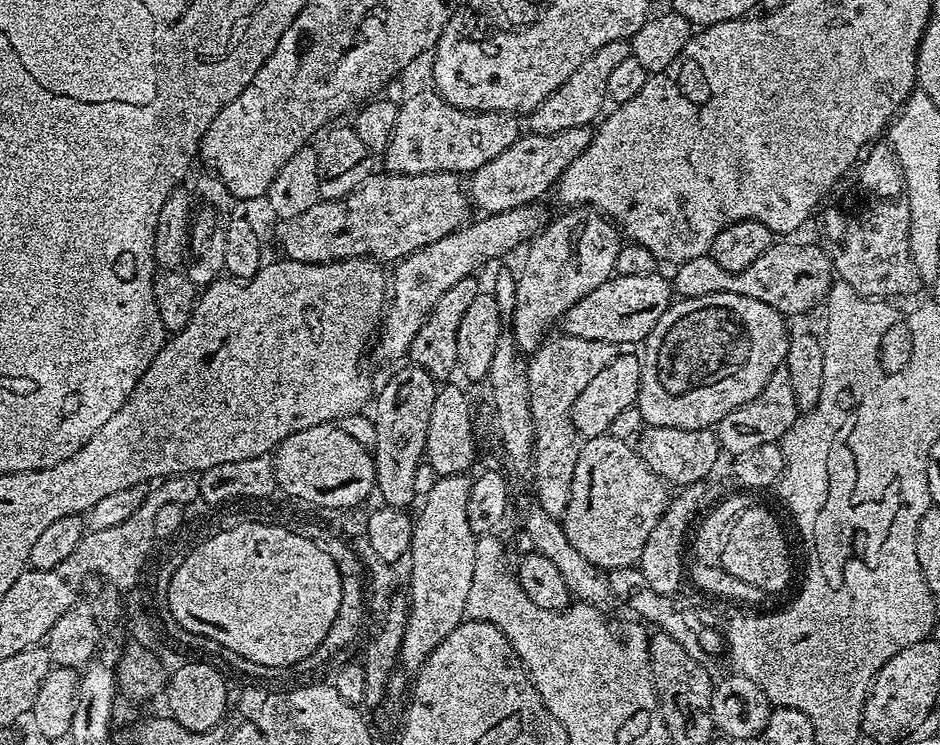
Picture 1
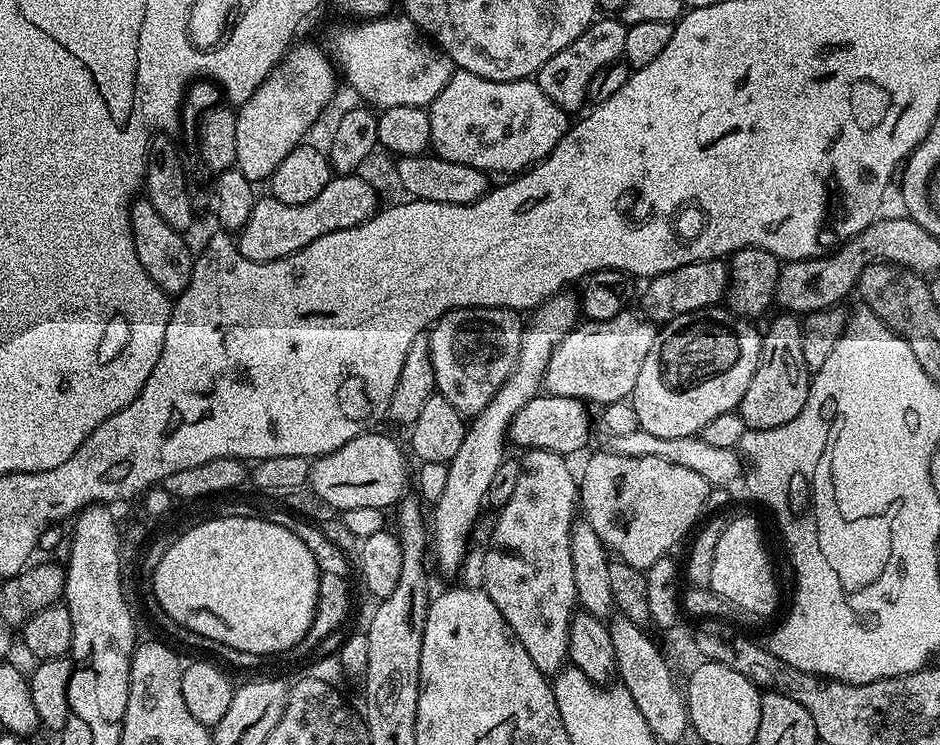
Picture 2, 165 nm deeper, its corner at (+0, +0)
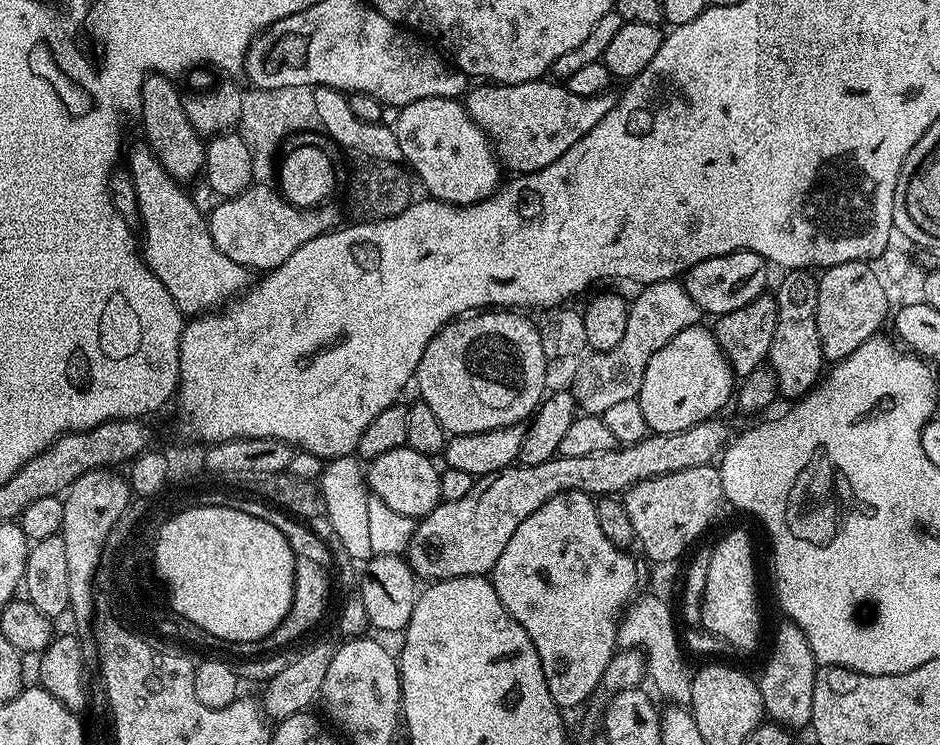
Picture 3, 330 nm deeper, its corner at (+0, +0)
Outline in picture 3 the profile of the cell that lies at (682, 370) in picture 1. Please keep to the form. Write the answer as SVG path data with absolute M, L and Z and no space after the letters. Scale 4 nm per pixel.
M697 326L694 328L687 328L682 330L682 334L674 334L674 338L670 338L670 342L666 342L666 346L662 346L662 350L658 350L658 354L654 354L654 358L650 358L650 362L646 366L646 374L642 378L642 386L640 387L640 395L638 397L640 405L642 406L642 414L646 418L649 429L656 434L667 434L669 432L681 432L686 430L690 426L700 424L704 420L711 420L728 404L728 399L733 399L734 396L734 384L732 388L732 380L734 381L734 373L730 362L724 357L724 352L718 346L715 335L711 331L708 332L704 329L704 326Z

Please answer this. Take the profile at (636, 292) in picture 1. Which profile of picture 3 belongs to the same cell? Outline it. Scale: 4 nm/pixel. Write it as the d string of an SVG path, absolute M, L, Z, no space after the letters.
M731 252L725 256L706 258L689 268L682 277L682 283L690 298L698 302L701 313L715 318L725 316L750 302L754 298L765 295L768 284L770 265L763 256L753 252Z

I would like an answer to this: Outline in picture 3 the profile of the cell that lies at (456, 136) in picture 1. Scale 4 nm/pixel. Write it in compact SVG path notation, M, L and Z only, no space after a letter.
M548 78L522 82L521 84L498 84L495 82L480 82L467 93L466 107L470 118L492 141L497 157L509 173L523 174L525 172L541 172L550 162L562 158L574 142L581 140L610 110L616 105L617 97L612 94L603 96L583 96L570 94L567 86L560 82L553 82Z

